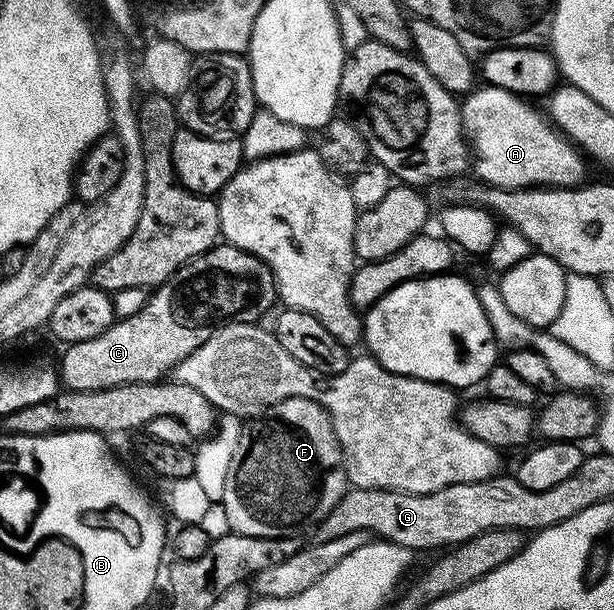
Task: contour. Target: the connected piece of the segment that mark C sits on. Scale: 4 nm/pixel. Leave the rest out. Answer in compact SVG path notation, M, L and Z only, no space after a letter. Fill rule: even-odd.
M227 243L217 244L215 249L187 261L170 279L149 292L148 301L138 315L122 317L94 339L67 346L60 357L58 376L65 390L98 391L106 387L124 385L127 381L159 381L167 378L182 359L186 359L198 347L210 339L210 335L223 325L235 325L237 321L255 323L259 316L277 304L276 280L265 261Z

